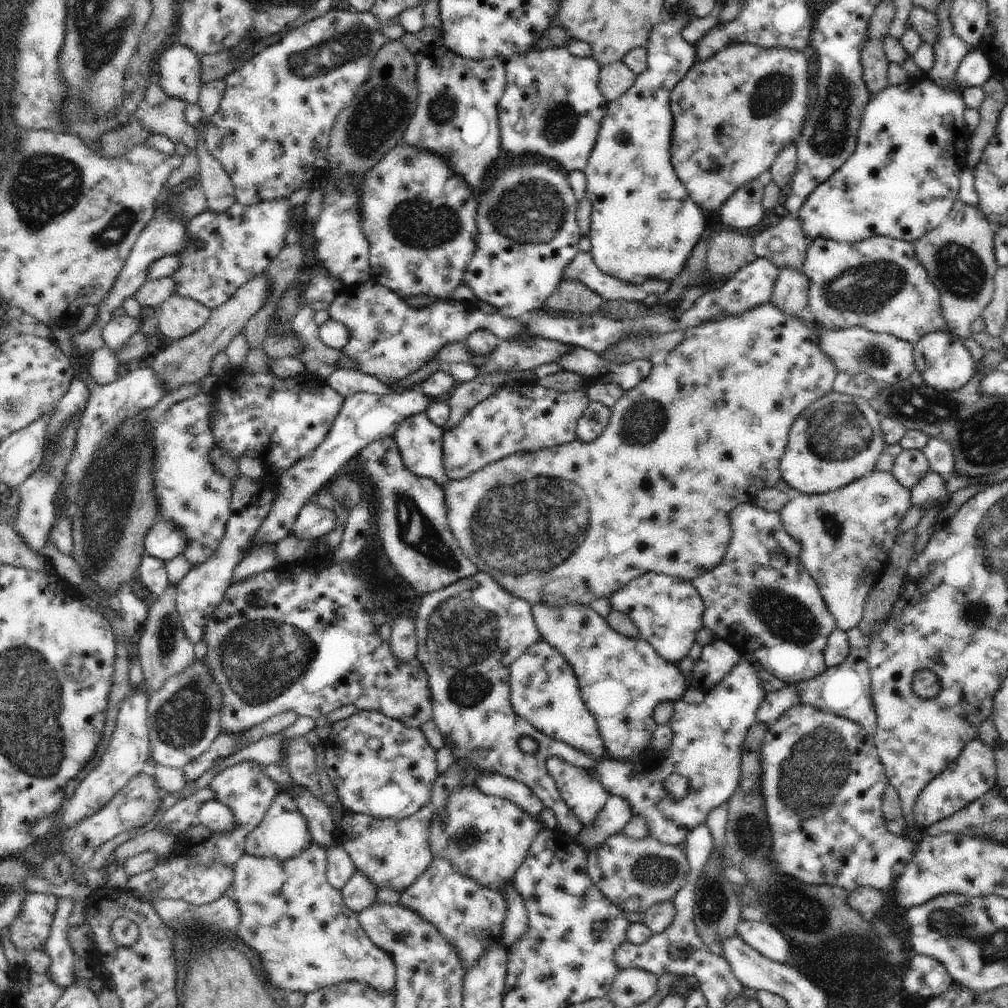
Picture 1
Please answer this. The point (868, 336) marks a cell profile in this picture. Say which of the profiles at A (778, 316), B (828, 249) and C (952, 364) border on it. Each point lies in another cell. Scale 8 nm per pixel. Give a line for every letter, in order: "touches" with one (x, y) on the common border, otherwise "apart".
A: touches (822, 351)
B: touches (869, 329)
C: touches (913, 357)

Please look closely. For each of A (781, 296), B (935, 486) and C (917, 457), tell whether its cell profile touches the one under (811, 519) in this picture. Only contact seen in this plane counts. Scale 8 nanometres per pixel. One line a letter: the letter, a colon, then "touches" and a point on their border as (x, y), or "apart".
A: apart
B: touches (909, 498)
C: touches (899, 482)

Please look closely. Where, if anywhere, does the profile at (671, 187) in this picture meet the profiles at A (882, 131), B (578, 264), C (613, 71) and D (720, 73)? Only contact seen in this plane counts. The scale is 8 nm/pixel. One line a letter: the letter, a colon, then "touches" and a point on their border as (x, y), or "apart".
A: apart
B: touches (619, 278)
C: touches (625, 91)
D: touches (671, 141)

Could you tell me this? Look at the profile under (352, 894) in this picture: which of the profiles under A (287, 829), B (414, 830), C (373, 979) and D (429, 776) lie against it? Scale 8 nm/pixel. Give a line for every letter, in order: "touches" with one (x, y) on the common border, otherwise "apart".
A: apart
B: touches (368, 878)
C: touches (346, 905)
D: apart

